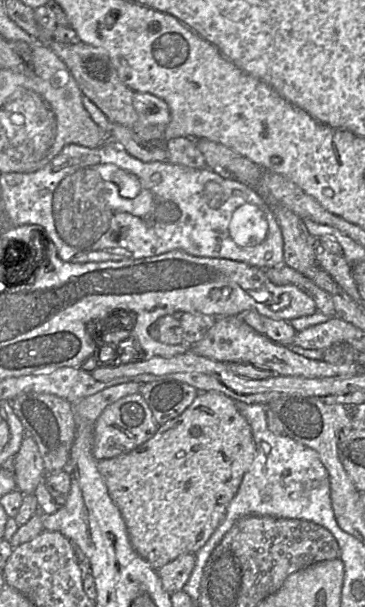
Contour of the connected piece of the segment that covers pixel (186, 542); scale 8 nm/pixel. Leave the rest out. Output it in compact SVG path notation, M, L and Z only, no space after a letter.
M207 391L199 392L194 401L182 414L159 426L156 433L136 449L124 455L98 461L98 469L112 501L123 517L134 551L147 561L153 569L158 570L181 554L196 554L207 542L224 518L226 508L235 496L242 478L253 462L254 457L255 443L251 428L245 417L237 408L236 402L223 393Z

